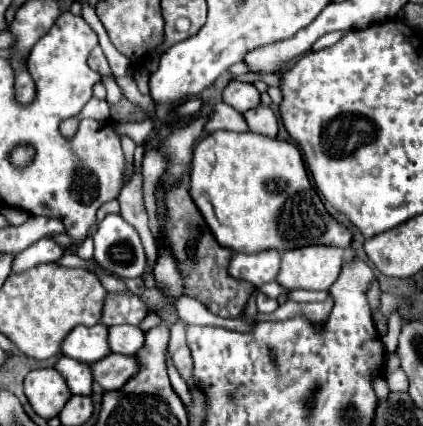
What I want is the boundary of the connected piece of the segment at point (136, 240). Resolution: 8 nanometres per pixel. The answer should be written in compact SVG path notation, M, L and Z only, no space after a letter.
M120 215L100 221L94 239L94 259L116 277L140 277L146 267L140 235Z

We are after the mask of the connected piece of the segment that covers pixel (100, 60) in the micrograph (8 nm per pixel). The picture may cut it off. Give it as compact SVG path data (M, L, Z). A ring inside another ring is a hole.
M96 47L92 53L90 53L90 67L94 71L98 71L100 75L106 75L106 77L112 77L112 71L110 71L110 65L102 53L100 47Z

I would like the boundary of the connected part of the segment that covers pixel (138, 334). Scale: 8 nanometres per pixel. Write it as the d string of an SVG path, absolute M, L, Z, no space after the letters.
M116 325L108 327L108 347L110 353L134 355L144 343L144 331L132 325Z

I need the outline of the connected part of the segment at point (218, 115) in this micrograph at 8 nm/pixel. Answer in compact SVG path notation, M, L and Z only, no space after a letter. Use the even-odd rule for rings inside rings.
M218 103L212 107L212 115L208 117L208 123L204 125L206 133L214 133L218 129L228 129L228 131L246 131L246 121L242 113L232 109L226 103Z

